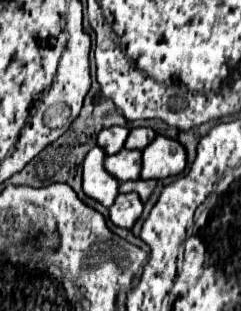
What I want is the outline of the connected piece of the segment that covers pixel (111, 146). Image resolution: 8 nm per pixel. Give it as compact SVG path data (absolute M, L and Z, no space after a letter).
M108 127L104 131L100 131L96 145L102 147L106 151L106 155L114 155L124 147L124 141L128 137L128 129L126 127Z

